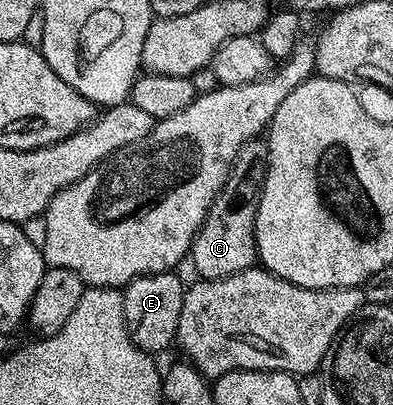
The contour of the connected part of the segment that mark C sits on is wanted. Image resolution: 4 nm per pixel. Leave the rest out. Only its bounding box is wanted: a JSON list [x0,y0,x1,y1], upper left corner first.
[189,137,267,279]

